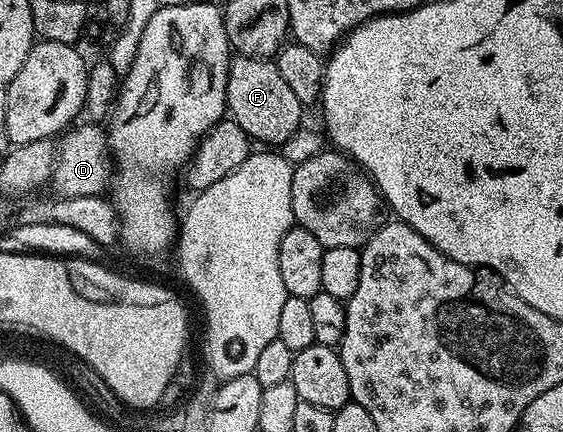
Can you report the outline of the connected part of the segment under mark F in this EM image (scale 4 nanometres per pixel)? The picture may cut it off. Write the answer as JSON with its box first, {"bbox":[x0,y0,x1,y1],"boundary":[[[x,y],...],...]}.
{"bbox":[225,54,303,145],"boundary":[[[234,54],[229,60],[225,106],[239,129],[246,131],[250,140],[257,142],[258,139],[261,145],[283,145],[303,127],[303,105],[287,86],[287,81],[283,81],[273,59]]]}

